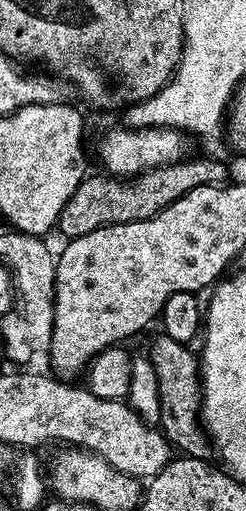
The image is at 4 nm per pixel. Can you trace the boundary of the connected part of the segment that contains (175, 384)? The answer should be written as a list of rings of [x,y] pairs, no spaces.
[[[157,334],[152,348],[146,351],[158,375],[158,397],[160,398],[160,422],[158,424],[168,442],[181,456],[189,459],[208,459],[214,448],[204,430],[200,418],[200,361],[191,346],[171,339],[169,335]]]

